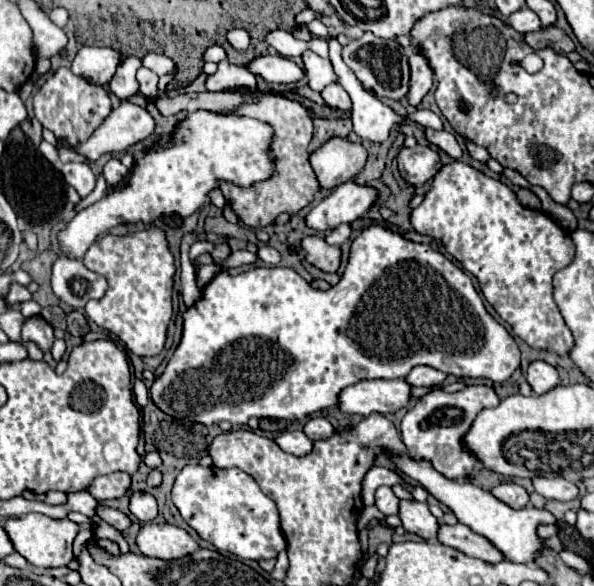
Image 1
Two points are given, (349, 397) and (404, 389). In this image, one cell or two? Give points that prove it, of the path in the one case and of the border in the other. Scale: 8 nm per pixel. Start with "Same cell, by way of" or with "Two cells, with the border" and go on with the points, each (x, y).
Same cell, by way of (376, 386)

